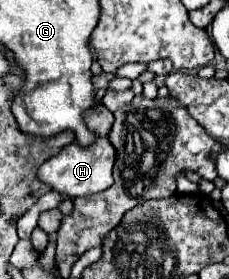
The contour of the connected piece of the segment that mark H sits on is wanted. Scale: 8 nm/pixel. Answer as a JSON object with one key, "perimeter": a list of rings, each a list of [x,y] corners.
{"perimeter":[[[99,137],[91,145],[81,145],[73,141],[71,145],[65,145],[57,155],[53,155],[49,161],[45,161],[37,173],[41,181],[51,185],[53,191],[67,193],[69,197],[89,197],[95,193],[101,193],[113,185],[113,163],[115,163],[115,147],[109,137]]]}

